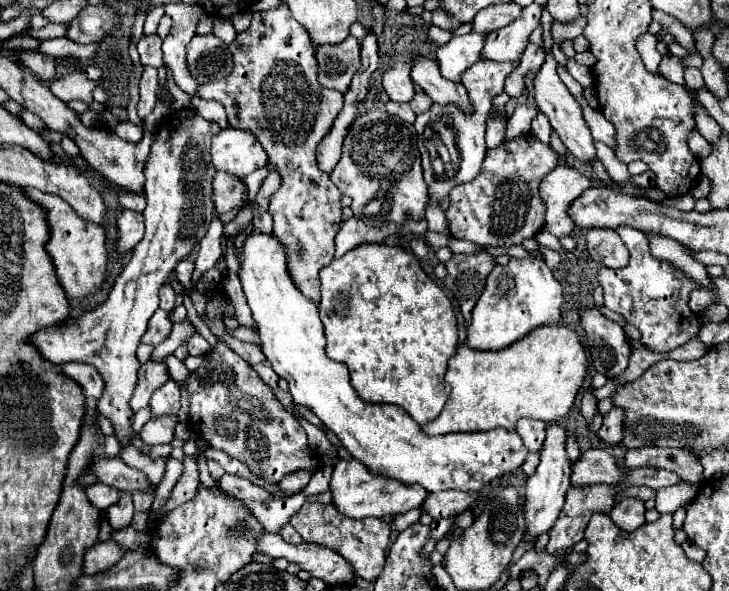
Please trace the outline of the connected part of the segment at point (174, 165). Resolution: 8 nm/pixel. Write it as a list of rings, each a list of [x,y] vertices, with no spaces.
[[[193,110],[173,112],[163,118],[143,170],[147,194],[147,208],[143,212],[145,236],[133,248],[131,260],[115,280],[111,294],[103,304],[83,312],[77,320],[37,330],[29,338],[29,342],[49,362],[85,362],[93,364],[101,372],[105,380],[105,394],[99,398],[97,410],[113,422],[121,448],[125,448],[135,436],[131,430],[133,412],[129,408],[129,398],[135,390],[139,370],[135,350],[147,330],[149,318],[159,308],[157,292],[167,282],[177,262],[187,258],[199,238],[205,236],[215,212],[215,204],[211,202],[211,180],[215,170],[211,166],[209,148],[211,138],[219,130],[217,122],[209,122]]]

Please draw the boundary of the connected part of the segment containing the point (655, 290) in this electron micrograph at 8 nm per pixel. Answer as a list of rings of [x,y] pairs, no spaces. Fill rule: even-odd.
[[[619,226],[617,232],[623,238],[631,258],[625,268],[597,270],[597,280],[605,292],[605,306],[619,312],[629,324],[637,326],[641,332],[641,344],[651,352],[665,354],[683,346],[691,338],[697,338],[701,322],[699,316],[687,306],[691,290],[697,288],[695,282],[683,276],[683,270],[675,270],[671,262],[653,258],[649,240],[643,232],[629,226]]]

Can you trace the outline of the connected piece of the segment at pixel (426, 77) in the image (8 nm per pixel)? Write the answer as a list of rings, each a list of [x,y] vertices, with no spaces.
[[[417,56],[413,70],[411,70],[411,78],[417,86],[423,88],[425,94],[429,94],[433,98],[433,102],[437,102],[441,106],[455,104],[455,106],[459,106],[461,112],[471,114],[471,102],[469,102],[467,90],[461,84],[445,80],[439,74],[439,64],[435,60]]]

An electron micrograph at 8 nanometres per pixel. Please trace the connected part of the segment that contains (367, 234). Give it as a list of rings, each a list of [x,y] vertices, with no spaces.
[[[349,218],[347,222],[341,224],[341,230],[337,232],[335,238],[335,256],[343,256],[349,250],[357,248],[359,244],[379,244],[381,240],[385,240],[389,234],[395,234],[397,228],[373,228],[373,226],[365,226],[359,218]]]

